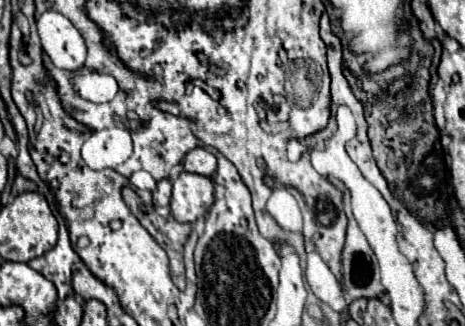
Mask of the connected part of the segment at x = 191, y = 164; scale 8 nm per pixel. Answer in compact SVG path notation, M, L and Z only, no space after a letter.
M196 147L184 157L184 169L190 173L212 177L216 173L216 157L210 151Z

